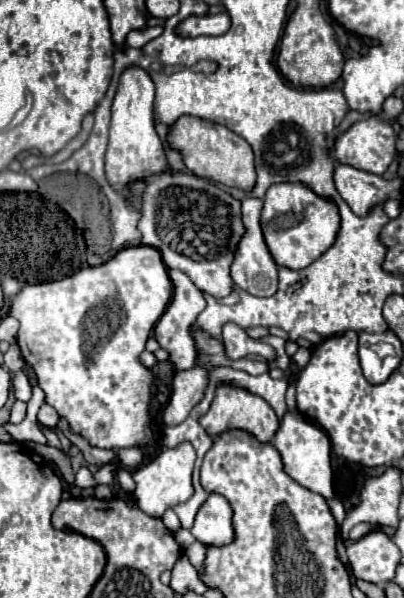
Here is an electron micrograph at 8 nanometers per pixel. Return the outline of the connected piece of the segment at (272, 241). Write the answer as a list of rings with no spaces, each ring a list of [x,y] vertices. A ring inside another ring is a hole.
[[[282,182],[268,188],[262,210],[262,232],[268,250],[278,266],[292,270],[306,268],[320,258],[336,240],[340,230],[340,214],[334,200],[318,196],[302,182]]]

